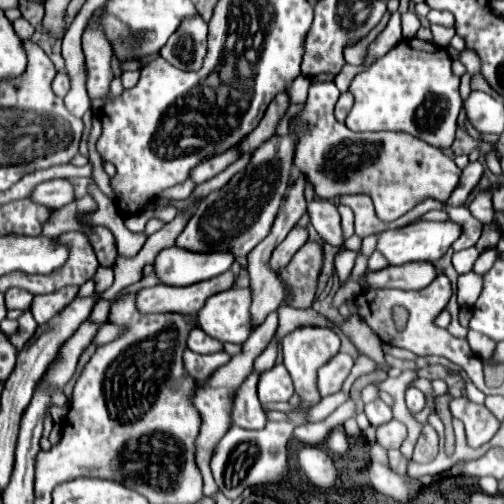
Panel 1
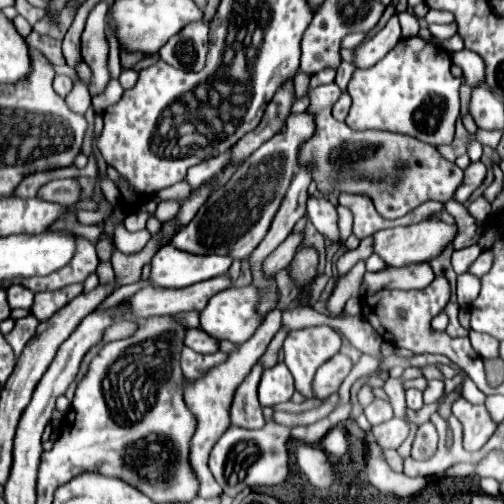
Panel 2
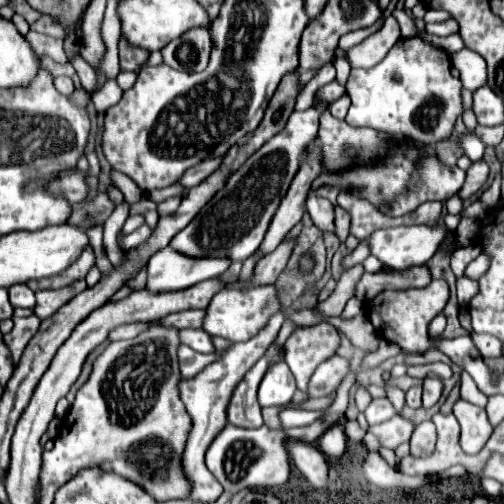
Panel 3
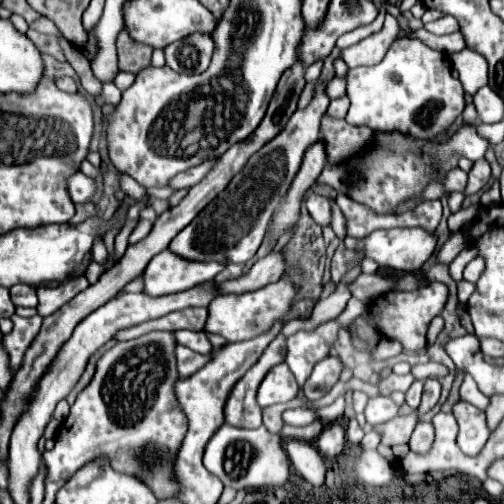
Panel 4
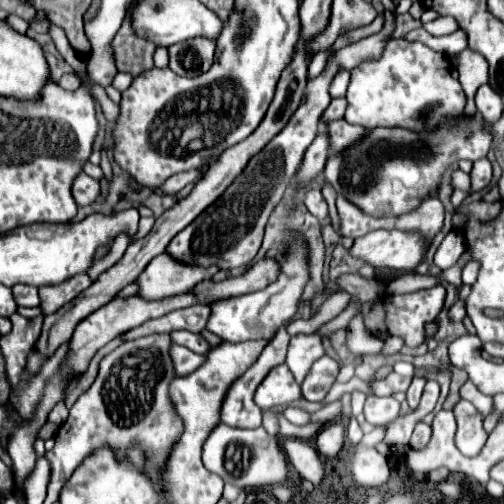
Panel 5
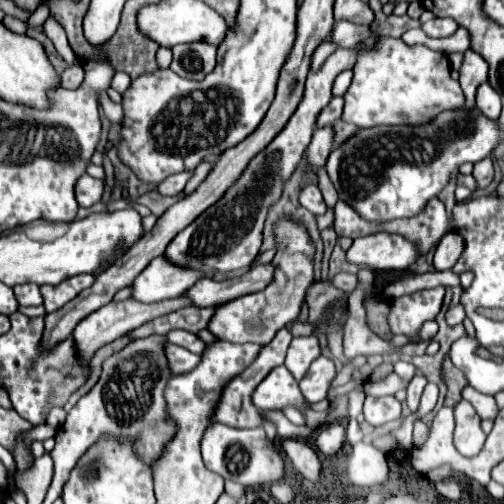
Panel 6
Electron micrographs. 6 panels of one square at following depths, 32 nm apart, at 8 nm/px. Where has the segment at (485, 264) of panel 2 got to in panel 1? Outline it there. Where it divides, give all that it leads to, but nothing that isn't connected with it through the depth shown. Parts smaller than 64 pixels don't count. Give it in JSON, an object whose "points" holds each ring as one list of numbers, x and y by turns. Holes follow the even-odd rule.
{"points":[[490,248,490,250,486,250,486,252,482,252,480,256,478,256,478,260,476,260,476,264,474,264,474,268,472,268,472,272,476,272,476,274,486,274,490,268,492,268,492,264,494,264,494,260,496,260,496,252]]}

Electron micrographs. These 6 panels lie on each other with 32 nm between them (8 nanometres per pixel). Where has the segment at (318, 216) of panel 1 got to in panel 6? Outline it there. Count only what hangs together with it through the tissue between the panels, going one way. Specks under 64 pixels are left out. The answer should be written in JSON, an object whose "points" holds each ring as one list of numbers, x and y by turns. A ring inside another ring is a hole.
{"points":[[304,182,302,190,298,194,298,200,312,214,324,214,326,212,326,204,324,204,322,194,320,194,320,190,318,190,318,186,314,182]]}

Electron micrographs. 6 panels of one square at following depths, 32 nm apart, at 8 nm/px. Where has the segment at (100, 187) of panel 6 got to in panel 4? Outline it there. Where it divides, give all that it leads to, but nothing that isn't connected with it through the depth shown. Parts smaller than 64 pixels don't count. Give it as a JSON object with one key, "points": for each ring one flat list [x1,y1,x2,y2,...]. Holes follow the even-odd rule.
{"points":[[76,172,76,176,68,180,68,188,70,188,70,196,74,204,84,204,96,194,96,182,82,172]]}

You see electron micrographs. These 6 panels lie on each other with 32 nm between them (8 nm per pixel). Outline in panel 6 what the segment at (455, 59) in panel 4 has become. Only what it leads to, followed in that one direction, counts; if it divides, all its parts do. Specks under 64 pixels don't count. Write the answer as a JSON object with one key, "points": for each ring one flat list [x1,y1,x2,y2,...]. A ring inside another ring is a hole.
{"points":[[474,50,464,52,464,64,460,68,460,86,464,90,465,108,475,106,476,88,488,80,488,64]]}

